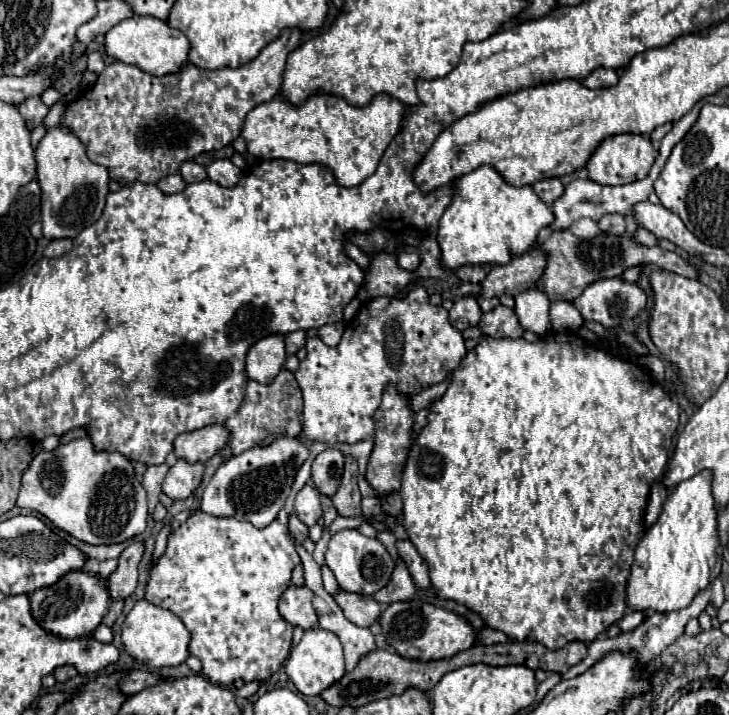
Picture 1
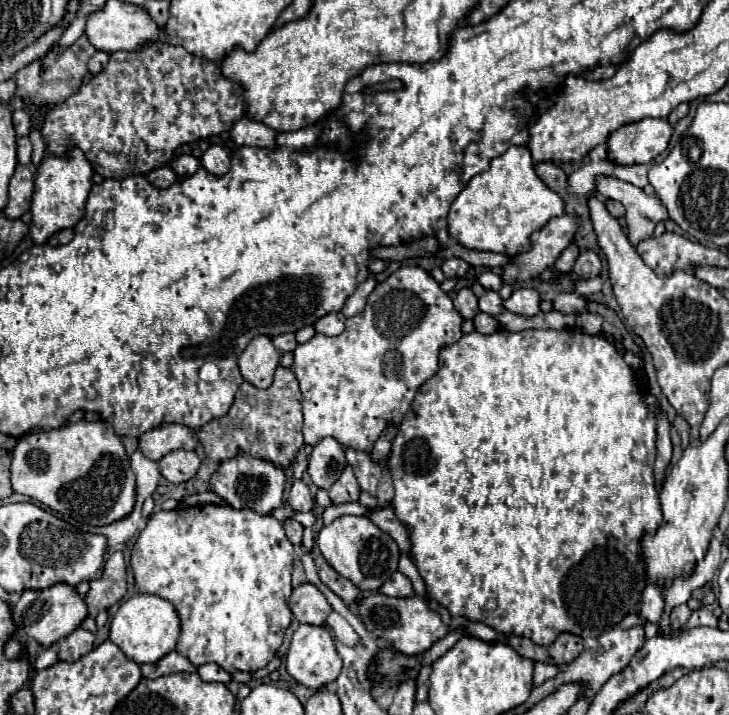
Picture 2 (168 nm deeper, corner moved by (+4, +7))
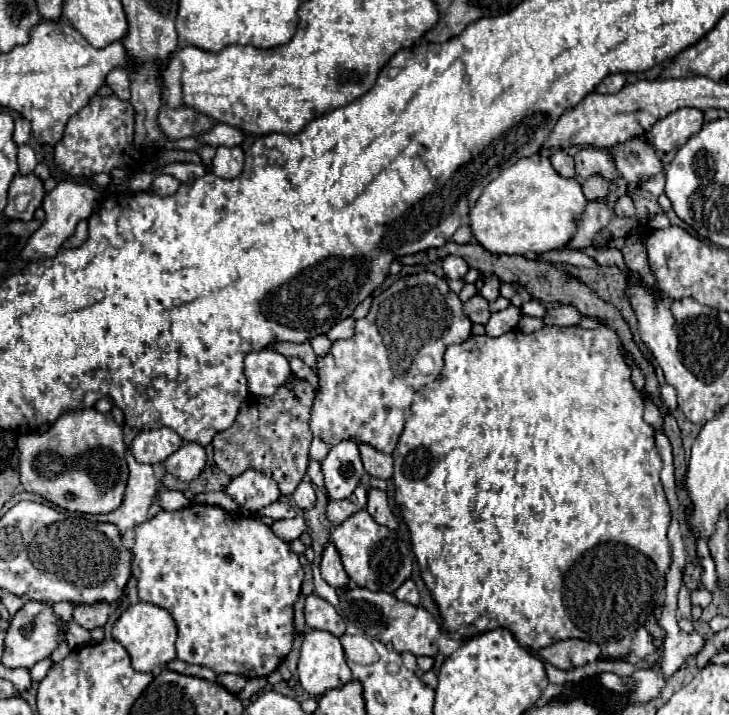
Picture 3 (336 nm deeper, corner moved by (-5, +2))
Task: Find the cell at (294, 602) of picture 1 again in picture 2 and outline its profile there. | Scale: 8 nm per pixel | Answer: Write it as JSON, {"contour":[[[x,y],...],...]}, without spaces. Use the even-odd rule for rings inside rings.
{"contour":[[[303,583],[293,589],[289,597],[289,609],[299,623],[323,625],[331,605],[327,603],[327,599],[321,595],[321,591],[315,585]]]}

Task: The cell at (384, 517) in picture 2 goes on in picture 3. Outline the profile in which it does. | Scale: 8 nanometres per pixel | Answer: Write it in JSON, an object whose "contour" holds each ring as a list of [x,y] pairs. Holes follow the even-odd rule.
{"contour":[[[370,488],[368,490],[368,506],[366,506],[368,514],[382,526],[386,528],[392,528],[396,530],[398,528],[398,522],[388,506],[388,498],[386,498],[386,492],[380,492],[378,488]]]}

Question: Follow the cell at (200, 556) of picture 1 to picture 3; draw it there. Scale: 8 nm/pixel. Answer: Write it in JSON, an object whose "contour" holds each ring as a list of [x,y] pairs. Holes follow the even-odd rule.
{"contour":[[[190,504],[184,510],[176,510],[176,512],[164,512],[160,510],[152,520],[146,520],[144,524],[140,524],[136,528],[136,544],[132,548],[134,554],[134,564],[138,564],[140,568],[140,578],[138,578],[138,596],[142,602],[150,602],[156,604],[164,610],[168,610],[178,626],[178,640],[176,640],[176,652],[178,658],[188,662],[188,664],[200,664],[200,666],[208,666],[212,668],[216,674],[240,674],[246,678],[258,678],[258,676],[268,676],[272,674],[280,662],[288,656],[290,648],[292,648],[292,640],[294,640],[294,602],[300,594],[300,586],[304,580],[304,570],[298,562],[298,556],[290,550],[288,542],[280,540],[270,526],[258,522],[258,520],[250,520],[250,518],[242,518],[240,514],[226,514],[222,512],[220,506],[208,506],[208,504]]]}

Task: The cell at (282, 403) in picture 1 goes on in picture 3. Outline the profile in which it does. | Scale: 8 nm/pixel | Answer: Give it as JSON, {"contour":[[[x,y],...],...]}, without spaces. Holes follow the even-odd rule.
{"contour":[[[294,380],[290,390],[280,386],[270,398],[248,396],[240,406],[234,424],[228,430],[218,432],[212,440],[216,466],[230,478],[244,474],[248,468],[262,472],[276,480],[282,496],[290,496],[304,478],[308,466],[308,448],[312,442],[308,420],[312,402],[314,390],[304,380]]]}

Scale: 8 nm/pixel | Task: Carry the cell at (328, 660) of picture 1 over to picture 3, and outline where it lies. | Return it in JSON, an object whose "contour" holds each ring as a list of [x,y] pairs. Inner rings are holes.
{"contour":[[[310,630],[306,634],[302,652],[298,658],[298,680],[300,680],[300,686],[310,696],[322,696],[328,690],[342,688],[344,684],[352,682],[352,672],[350,672],[350,666],[346,664],[344,648],[336,636],[332,636],[330,632],[320,632],[320,630]]]}

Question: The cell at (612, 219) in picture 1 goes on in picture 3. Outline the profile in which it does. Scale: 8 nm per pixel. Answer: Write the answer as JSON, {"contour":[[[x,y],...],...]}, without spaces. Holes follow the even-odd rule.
{"contour":[[[622,196],[622,198],[616,202],[614,212],[616,212],[616,216],[620,216],[620,218],[630,218],[630,216],[634,216],[632,198],[630,198],[630,196]]]}

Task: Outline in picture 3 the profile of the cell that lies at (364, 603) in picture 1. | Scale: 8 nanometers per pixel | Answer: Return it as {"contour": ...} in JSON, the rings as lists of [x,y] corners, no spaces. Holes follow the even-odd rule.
{"contour":[[[328,542],[324,546],[320,572],[322,572],[322,578],[334,588],[346,588],[348,582],[350,582],[348,574],[344,572],[344,566],[340,562],[340,554],[338,554],[338,550],[336,550],[336,546],[332,542]]]}

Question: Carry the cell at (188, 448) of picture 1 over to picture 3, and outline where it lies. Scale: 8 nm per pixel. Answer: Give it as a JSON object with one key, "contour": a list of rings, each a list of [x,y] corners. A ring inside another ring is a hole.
{"contour":[[[154,428],[154,430],[138,432],[138,436],[132,440],[130,450],[136,462],[158,464],[164,462],[180,446],[182,446],[182,438],[176,432],[172,432],[170,428]]]}

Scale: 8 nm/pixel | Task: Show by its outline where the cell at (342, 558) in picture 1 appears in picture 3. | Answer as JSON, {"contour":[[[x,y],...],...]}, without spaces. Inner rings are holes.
{"contour":[[[366,510],[356,512],[346,522],[336,526],[330,540],[338,548],[342,556],[342,564],[356,586],[362,586],[368,590],[394,592],[412,574],[412,552],[408,544],[394,530],[376,524]]]}

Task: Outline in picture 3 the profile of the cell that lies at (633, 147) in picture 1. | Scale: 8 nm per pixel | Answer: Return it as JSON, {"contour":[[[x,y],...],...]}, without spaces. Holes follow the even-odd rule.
{"contour":[[[680,108],[666,118],[658,120],[644,136],[654,144],[658,152],[672,152],[686,144],[704,124],[704,112],[698,108]]]}

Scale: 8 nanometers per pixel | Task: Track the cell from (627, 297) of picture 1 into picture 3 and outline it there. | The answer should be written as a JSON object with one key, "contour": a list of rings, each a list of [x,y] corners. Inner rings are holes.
{"contour":[[[556,306],[556,308],[550,308],[546,314],[544,314],[544,324],[548,326],[576,326],[580,322],[580,312],[572,306]]]}

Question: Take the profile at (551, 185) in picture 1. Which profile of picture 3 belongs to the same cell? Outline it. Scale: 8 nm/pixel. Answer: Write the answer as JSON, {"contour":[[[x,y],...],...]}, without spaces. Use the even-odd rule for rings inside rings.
{"contour":[[[556,150],[552,156],[550,156],[550,162],[554,166],[554,170],[560,174],[560,176],[566,176],[566,178],[574,178],[576,172],[574,172],[574,160],[570,154],[562,152],[562,150]]]}

